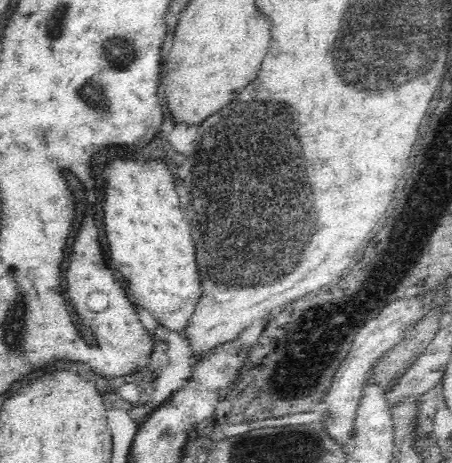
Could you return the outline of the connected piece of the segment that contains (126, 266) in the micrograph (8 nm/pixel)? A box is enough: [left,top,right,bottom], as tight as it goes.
[105,158,203,333]

